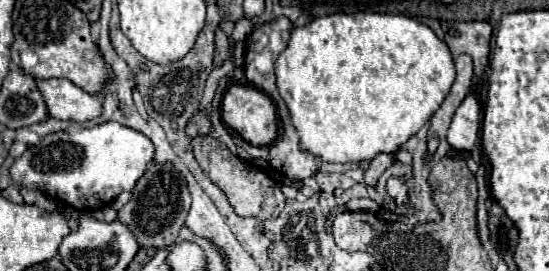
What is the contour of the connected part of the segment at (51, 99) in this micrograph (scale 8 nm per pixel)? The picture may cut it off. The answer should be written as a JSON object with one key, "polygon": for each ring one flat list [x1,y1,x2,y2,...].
{"polygon":[[37,80,37,88,45,98,49,116,57,120,87,122,103,112,101,100,93,94,87,94,71,80]]}

